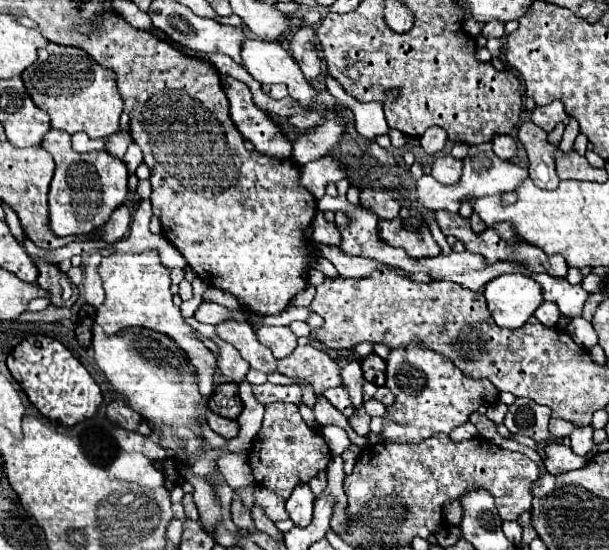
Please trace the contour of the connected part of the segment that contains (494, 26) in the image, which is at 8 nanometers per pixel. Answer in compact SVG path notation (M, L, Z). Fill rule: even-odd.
M488 21L486 27L482 29L484 37L504 37L504 23L502 21Z

